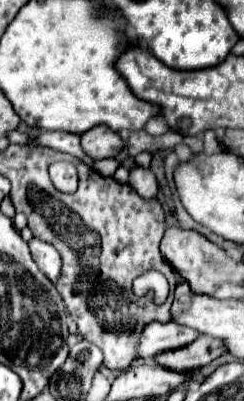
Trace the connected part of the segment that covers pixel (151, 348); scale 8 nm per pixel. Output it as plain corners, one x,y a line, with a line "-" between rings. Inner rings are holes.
175,321
169,323
149,323
141,333
141,341
137,347
137,355
143,361
151,361
159,351
177,349
193,343
201,333
197,329
177,325

